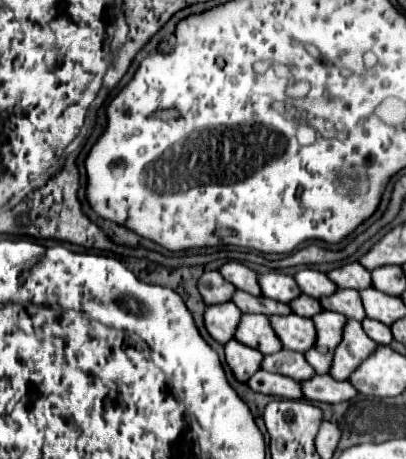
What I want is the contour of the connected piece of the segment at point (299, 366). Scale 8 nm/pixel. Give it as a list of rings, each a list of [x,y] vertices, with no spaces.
[[[281,349],[275,355],[267,355],[263,359],[263,369],[271,371],[271,373],[281,373],[299,383],[303,379],[311,379],[311,375],[315,375],[315,369],[305,361],[305,355],[289,351],[289,349]]]

